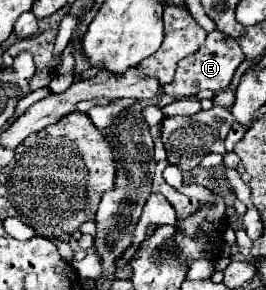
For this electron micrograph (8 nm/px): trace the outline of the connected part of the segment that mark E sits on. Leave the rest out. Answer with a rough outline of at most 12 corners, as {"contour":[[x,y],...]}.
{"contour":[[222,31],[182,59],[164,85],[172,99],[224,91],[244,53]]}

